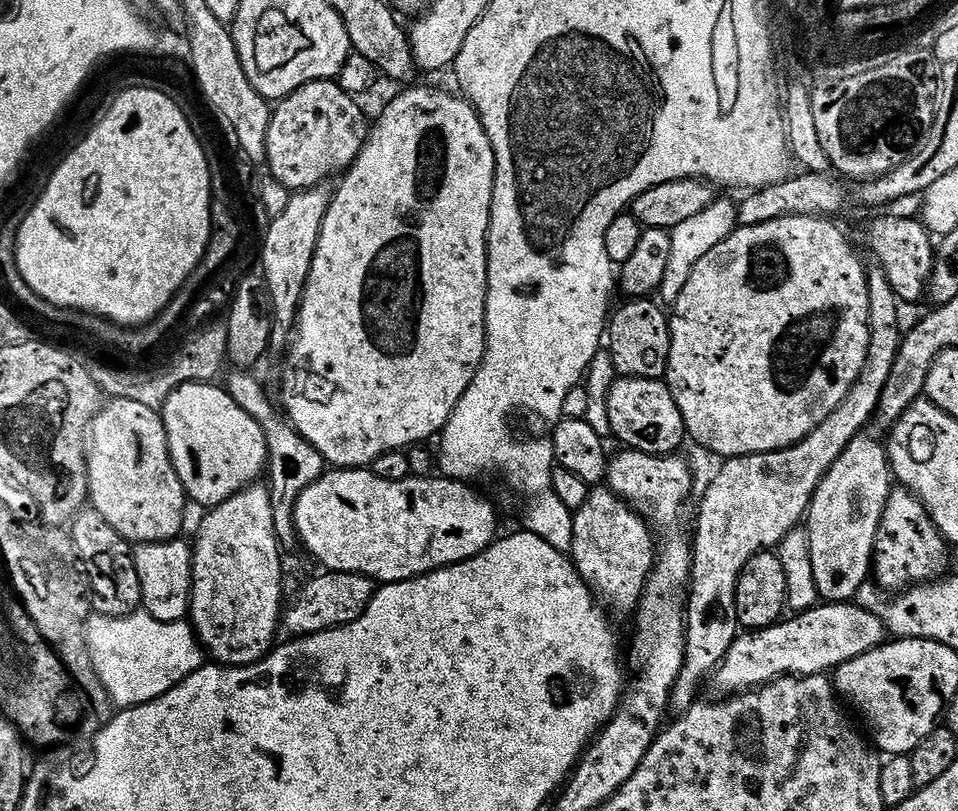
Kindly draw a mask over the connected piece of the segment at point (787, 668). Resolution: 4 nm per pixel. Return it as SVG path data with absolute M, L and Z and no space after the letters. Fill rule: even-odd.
M854 602L842 604L824 604L818 609L818 616L800 614L794 618L782 620L770 627L753 629L741 633L732 641L725 656L714 669L716 684L724 692L736 692L732 694L744 694L749 690L760 690L773 683L778 678L807 678L809 676L823 675L835 671L839 666L873 649L879 648L887 641L886 628L880 617L858 606Z

